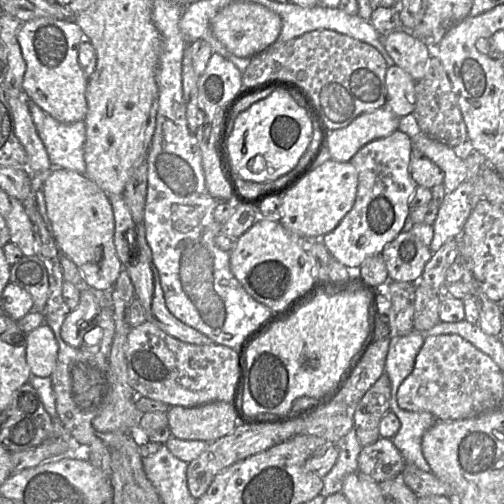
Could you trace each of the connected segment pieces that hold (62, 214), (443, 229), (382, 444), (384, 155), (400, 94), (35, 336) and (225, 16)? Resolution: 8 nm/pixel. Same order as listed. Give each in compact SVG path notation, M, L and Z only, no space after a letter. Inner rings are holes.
M53 168L41 189L60 252L77 265L89 288L104 291L113 287L122 263L114 244L115 220L109 196L85 174L63 168Z
M462 182L454 191L446 194L439 206L436 220L432 224L434 236L429 246L432 253L444 243L462 234L464 225L472 211L470 182Z
M379 438L361 449L358 457L358 471L363 472L378 483L401 475L406 462L389 438Z
M397 129L384 138L369 142L349 161L358 172L355 203L336 228L321 238L332 257L349 269L357 269L366 258L381 254L384 247L403 230L406 218L411 210L409 201L418 186L409 171L412 148L413 139L405 132Z
M397 65L389 66L386 72L386 107L399 118L412 113L416 106L416 84L412 76Z
M41 324L26 335L26 361L33 375L49 377L55 369L58 343L48 324Z
M236 1L222 8L212 19L215 37L237 57L252 57L277 39L282 29L281 17L269 8L253 2Z

